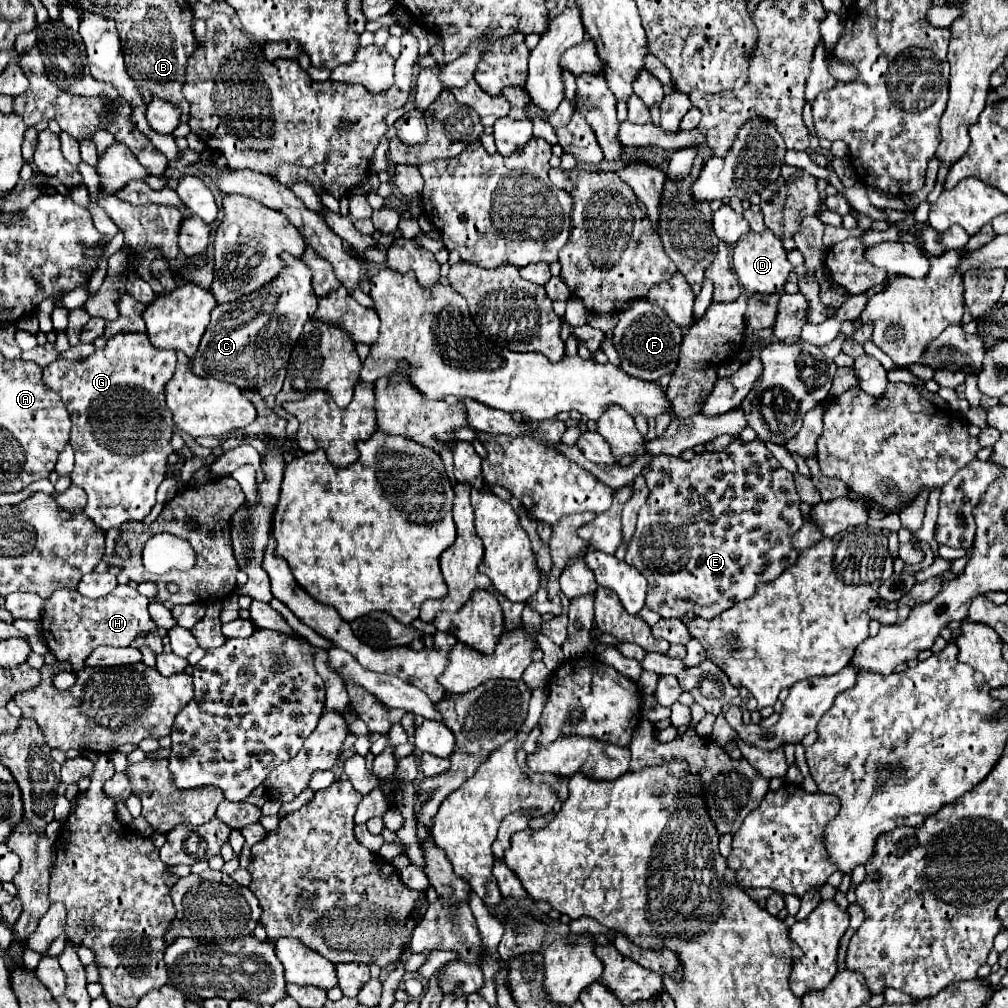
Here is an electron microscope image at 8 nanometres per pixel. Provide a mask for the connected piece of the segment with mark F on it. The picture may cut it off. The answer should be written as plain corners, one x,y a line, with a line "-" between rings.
646,298
632,300
620,312
620,320
614,328
614,348
618,348
618,356
622,360
622,370
634,376
638,368
660,368
666,364
678,364
678,352
682,342
682,330
658,308
650,304

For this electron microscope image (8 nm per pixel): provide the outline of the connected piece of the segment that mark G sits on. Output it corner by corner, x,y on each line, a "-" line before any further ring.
118,334
114,338
108,340
106,348
102,350
96,350
92,356
88,356
86,360
66,360
66,358
58,358
54,360
52,364
48,364
44,368
44,382
48,384
50,390
58,392
62,402
66,404
68,412
70,412
70,420
72,420
72,434
70,434
70,446
74,448
74,456
76,456
76,466
74,466
74,472
72,472
72,482
78,484
86,494
88,494
88,504
84,508
84,514
94,520
102,530
110,530
110,528
118,528
120,524
128,522
128,520
144,520
152,506
156,504
156,490
158,486
162,484
162,480
166,478
166,462
168,462
168,456
174,452
174,448
170,446
170,438
172,438
172,432
174,432
174,422
172,422
172,412
170,408
166,408
166,400
164,400
164,386
166,382
172,378
176,370
176,352
174,350
160,350
160,348
154,348
148,340
146,334

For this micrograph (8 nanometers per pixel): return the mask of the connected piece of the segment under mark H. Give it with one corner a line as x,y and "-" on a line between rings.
116,586
114,592
98,600
84,598
78,590
58,590
46,600
42,616
42,638
48,644
50,652
64,662
70,662
72,668
84,668
86,656
98,646
130,646
130,642
142,632
156,632
158,626
148,614
148,598
138,594
136,588

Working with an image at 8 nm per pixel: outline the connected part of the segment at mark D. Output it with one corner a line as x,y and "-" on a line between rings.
752,230
746,232
736,242
732,250
732,260
734,260
734,272
738,276
740,286
752,294
782,294
788,274
792,272
792,264
786,258
782,240
776,238
770,230
764,230
762,234
756,234

